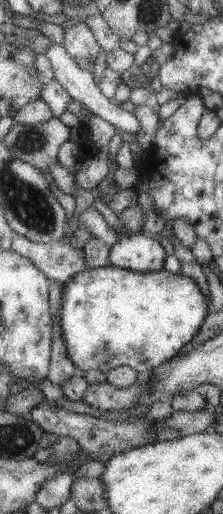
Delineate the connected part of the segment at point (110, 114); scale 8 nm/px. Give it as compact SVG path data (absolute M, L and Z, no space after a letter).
M53 44L45 49L45 57L51 61L51 69L53 69L53 77L55 81L67 91L70 95L71 100L79 101L83 107L85 107L93 116L100 117L103 121L107 121L113 125L114 129L119 133L123 133L125 137L132 136L133 134L137 135L140 125L137 118L131 113L119 109L113 101L108 100L102 93L99 91L99 88L93 81L92 72L88 70L80 69L72 57L67 55L67 51L63 49L61 44Z

